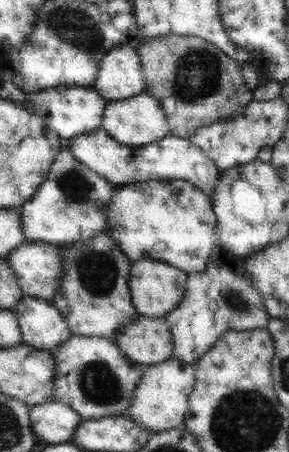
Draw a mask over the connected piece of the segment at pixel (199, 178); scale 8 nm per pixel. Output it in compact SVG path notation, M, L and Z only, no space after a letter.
M101 127L86 135L82 134L69 140L70 153L113 185L138 183L139 181L186 180L193 183L200 192L210 199L214 194L220 171L216 164L189 139L168 134L166 137L143 146L127 146L118 143Z

